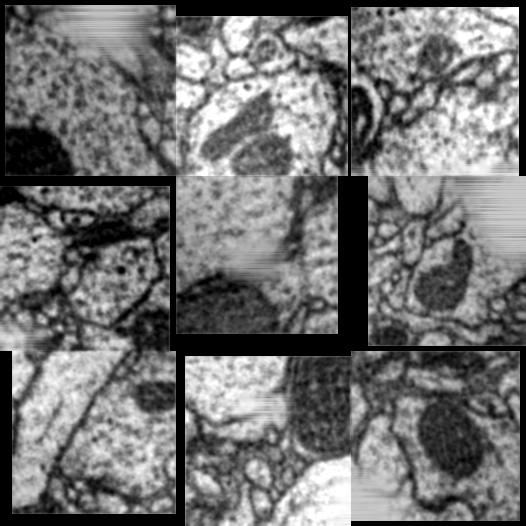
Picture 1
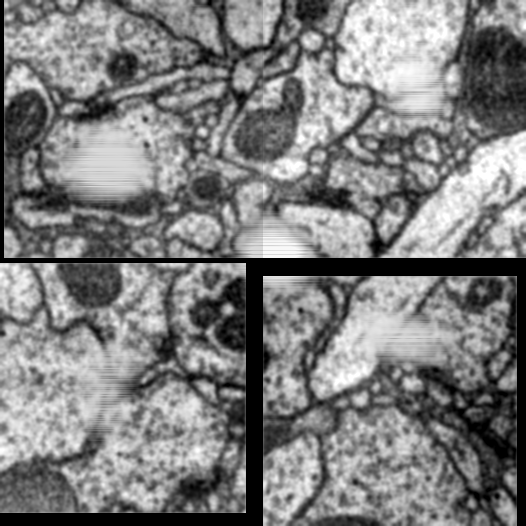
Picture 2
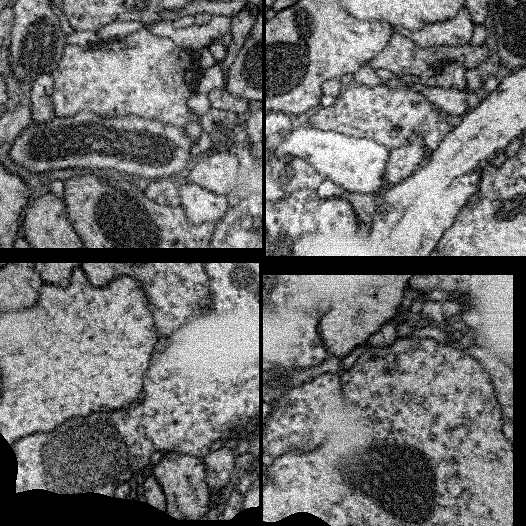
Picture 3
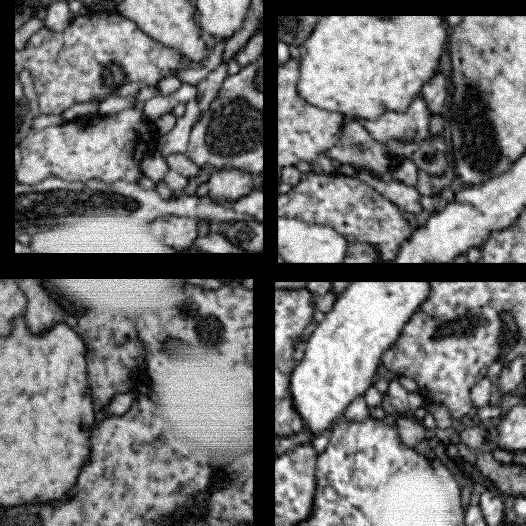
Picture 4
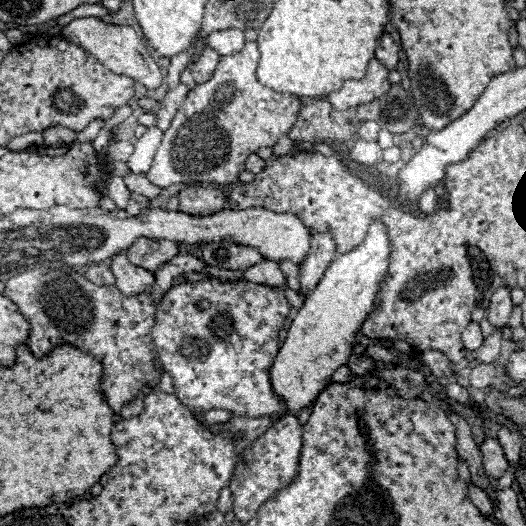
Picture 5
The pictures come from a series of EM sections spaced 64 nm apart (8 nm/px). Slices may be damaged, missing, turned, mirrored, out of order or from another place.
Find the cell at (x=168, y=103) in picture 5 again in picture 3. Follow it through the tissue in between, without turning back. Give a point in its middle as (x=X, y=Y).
(x=242, y=25)

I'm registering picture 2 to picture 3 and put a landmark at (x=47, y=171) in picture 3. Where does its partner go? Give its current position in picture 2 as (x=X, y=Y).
(x=36, y=231)

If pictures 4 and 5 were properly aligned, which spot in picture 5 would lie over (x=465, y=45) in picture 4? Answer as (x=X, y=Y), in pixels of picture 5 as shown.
(x=408, y=12)

